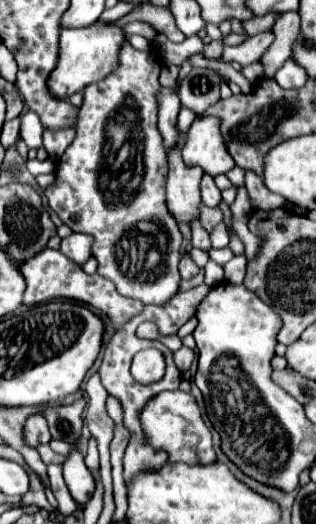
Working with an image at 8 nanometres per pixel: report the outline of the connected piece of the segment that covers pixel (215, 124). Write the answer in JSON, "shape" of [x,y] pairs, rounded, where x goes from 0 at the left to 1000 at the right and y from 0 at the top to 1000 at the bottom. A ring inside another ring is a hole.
{"shape":[[[617,223],[579,277],[579,307],[592,315],[630,315],[649,330],[674,338],[744,319],[712,265],[699,261],[699,231],[687,223]]]}

